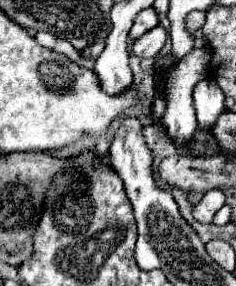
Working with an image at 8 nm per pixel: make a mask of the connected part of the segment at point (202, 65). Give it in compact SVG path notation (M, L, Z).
M195 48L191 50L177 66L175 70L171 70L171 82L167 82L167 110L163 112L163 122L169 130L169 134L177 140L175 150L179 154L183 154L183 146L193 138L193 132L197 128L197 120L195 120L195 108L193 108L193 86L203 80L207 76L207 64L211 60L211 52L209 48Z

